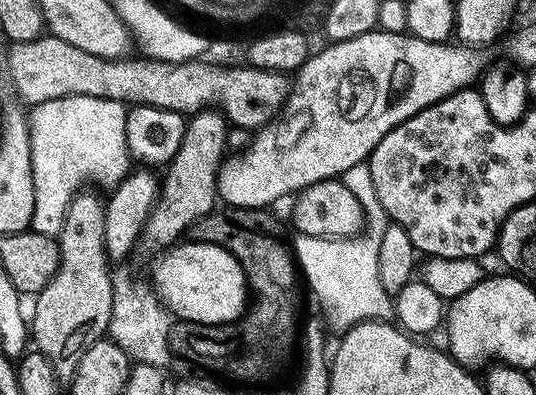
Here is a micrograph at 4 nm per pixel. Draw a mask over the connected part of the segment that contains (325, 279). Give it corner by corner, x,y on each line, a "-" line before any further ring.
366,163
353,165
342,175
341,181
355,194
365,212
365,224
361,234
336,239
298,235
293,252
304,281
308,287
310,284
318,297
324,321
330,327
341,326
340,329
345,330
366,319
367,302
375,301
377,294
380,295
379,249
384,233
391,223
389,214
375,195
370,168

